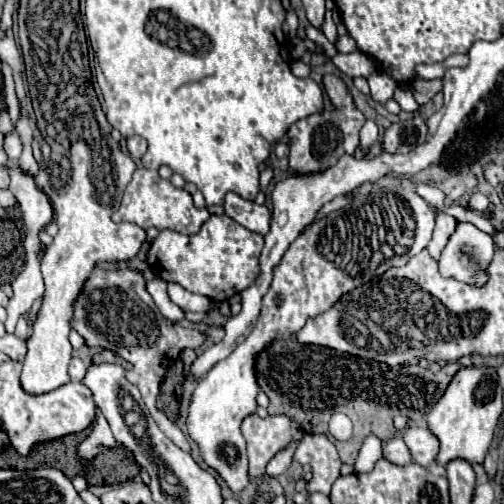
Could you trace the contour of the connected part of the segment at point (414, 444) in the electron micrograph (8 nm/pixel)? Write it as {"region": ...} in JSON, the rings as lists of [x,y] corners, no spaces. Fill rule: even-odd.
{"region":[[[406,428],[402,434],[412,460],[418,462],[420,466],[432,466],[436,462],[436,454],[438,454],[438,442],[436,438],[430,434],[428,428]]]}

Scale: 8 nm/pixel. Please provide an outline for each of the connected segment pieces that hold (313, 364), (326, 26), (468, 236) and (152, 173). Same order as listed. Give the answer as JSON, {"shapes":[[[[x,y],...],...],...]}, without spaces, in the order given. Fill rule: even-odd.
{"shapes":[[[[276,338],[272,340],[258,356],[256,356],[256,382],[260,386],[260,390],[266,392],[266,396],[270,398],[270,406],[268,412],[270,414],[288,414],[294,420],[298,420],[302,424],[304,432],[322,432],[330,438],[328,432],[328,420],[334,412],[344,412],[350,416],[350,420],[354,422],[354,436],[348,442],[338,442],[332,440],[334,446],[340,452],[340,458],[344,464],[354,464],[358,450],[364,442],[366,436],[378,436],[382,442],[390,440],[396,432],[392,418],[396,414],[402,414],[406,418],[412,420],[420,420],[428,414],[428,410],[432,410],[432,406],[442,398],[444,390],[448,388],[448,382],[452,382],[456,370],[460,370],[462,364],[454,362],[454,364],[446,364],[440,372],[430,372],[428,368],[420,368],[418,364],[414,366],[398,366],[398,368],[390,368],[382,362],[376,360],[366,360],[360,356],[352,356],[352,354],[344,354],[326,346],[316,346],[316,344],[300,344],[296,342],[296,338]]],[[[327,10],[325,13],[325,21],[322,26],[323,34],[326,38],[332,43],[335,44],[338,34],[337,34],[337,25],[332,19],[332,11]]],[[[457,221],[456,230],[444,248],[440,256],[440,270],[444,276],[452,276],[456,280],[468,282],[468,284],[484,284],[486,276],[482,276],[482,268],[490,262],[494,255],[493,237],[481,232],[474,224],[470,222]]],[[[136,168],[130,184],[124,190],[122,206],[112,214],[114,222],[134,222],[148,230],[150,226],[156,226],[158,230],[170,228],[180,234],[196,234],[200,226],[210,218],[210,212],[206,208],[198,210],[192,204],[192,196],[186,190],[174,188],[170,180],[164,180],[158,176],[156,170],[148,168]]]]}

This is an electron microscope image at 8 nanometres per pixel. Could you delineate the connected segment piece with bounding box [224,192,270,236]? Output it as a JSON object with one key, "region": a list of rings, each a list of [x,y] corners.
{"region":[[[228,192],[224,208],[230,218],[234,218],[238,224],[242,224],[252,232],[258,232],[264,236],[270,230],[270,210],[264,204],[260,206],[256,202],[240,198],[234,192]]]}

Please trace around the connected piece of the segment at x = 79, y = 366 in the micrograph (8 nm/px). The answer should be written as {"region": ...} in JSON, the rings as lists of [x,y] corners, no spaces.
{"region":[[[72,358],[70,360],[70,366],[68,366],[68,374],[74,378],[74,380],[82,380],[84,374],[86,374],[86,364],[80,360],[80,358]]]}

